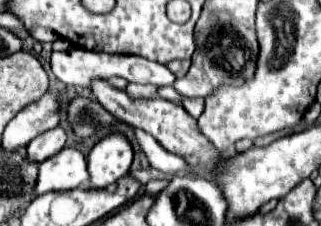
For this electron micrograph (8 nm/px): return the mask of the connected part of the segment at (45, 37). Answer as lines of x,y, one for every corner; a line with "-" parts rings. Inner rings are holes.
37,28
37,30
33,30
31,36
33,36
37,42
41,42
41,44
51,44
51,42
55,42
55,40
59,38
55,32
45,30
45,28

